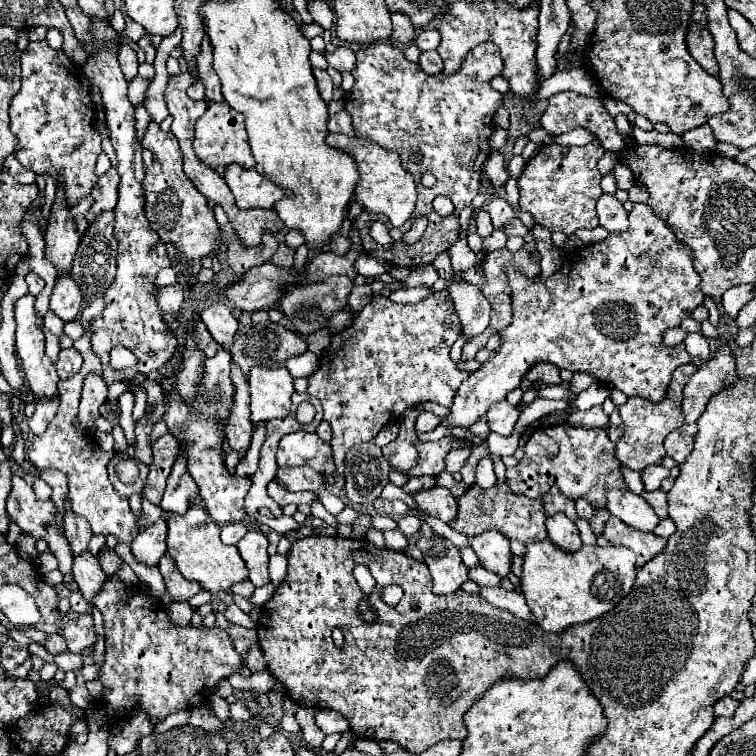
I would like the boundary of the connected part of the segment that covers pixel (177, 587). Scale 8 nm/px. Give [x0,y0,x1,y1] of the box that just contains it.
[159,555,201,601]

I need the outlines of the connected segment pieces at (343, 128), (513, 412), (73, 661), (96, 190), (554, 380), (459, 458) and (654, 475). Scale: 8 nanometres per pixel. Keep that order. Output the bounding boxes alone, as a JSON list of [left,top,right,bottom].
[[329,111,355,135],[487,401,519,437],[55,651,83,671],[85,167,119,227],[525,363,561,385],[445,447,471,473],[641,465,669,491]]

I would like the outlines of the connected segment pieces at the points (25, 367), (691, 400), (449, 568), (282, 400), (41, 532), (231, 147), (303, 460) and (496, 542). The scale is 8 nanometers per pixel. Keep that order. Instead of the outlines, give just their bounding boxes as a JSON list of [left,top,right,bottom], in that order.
[[15,297,59,401],[681,345,737,423],[417,525,467,595],[249,367,293,423],[7,475,79,591],[193,103,255,169],[277,431,335,475],[471,531,513,579]]

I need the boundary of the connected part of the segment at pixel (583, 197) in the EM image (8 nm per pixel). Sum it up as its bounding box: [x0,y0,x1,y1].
[517,141,603,235]

